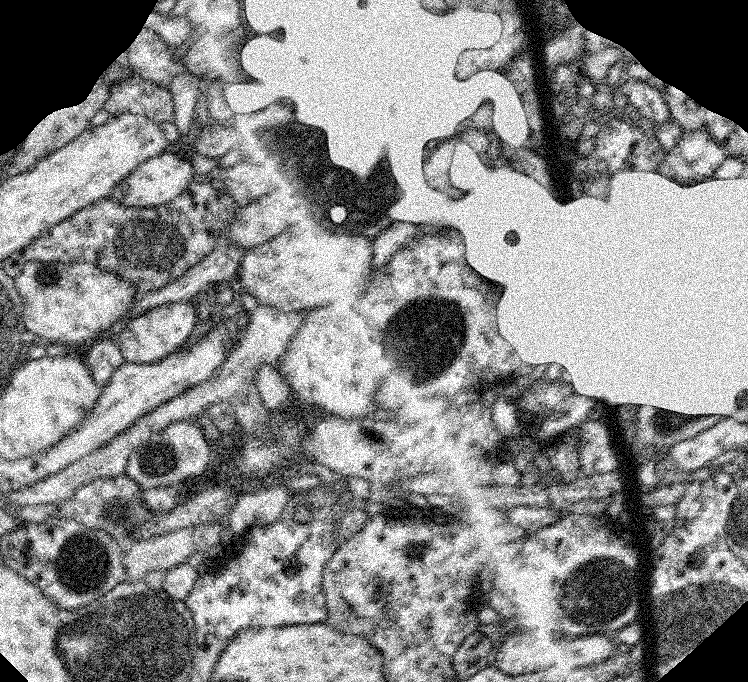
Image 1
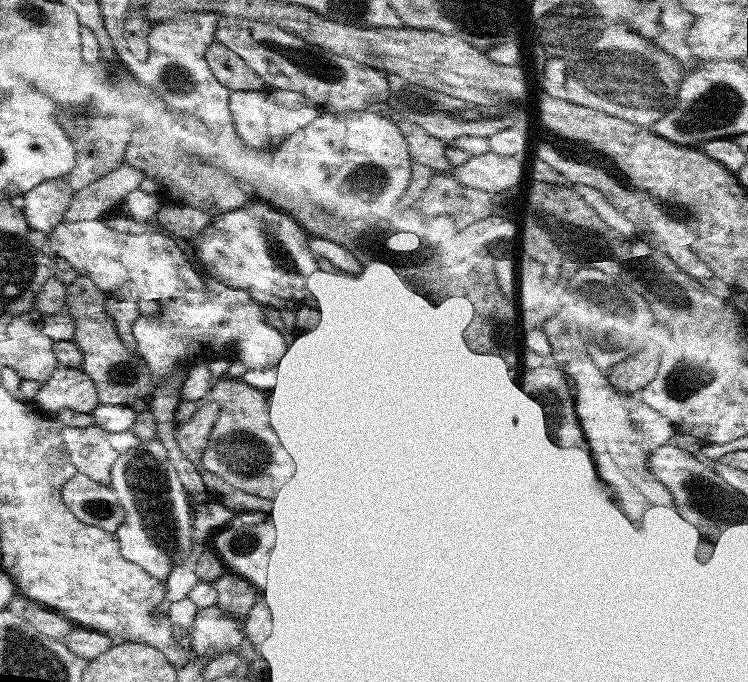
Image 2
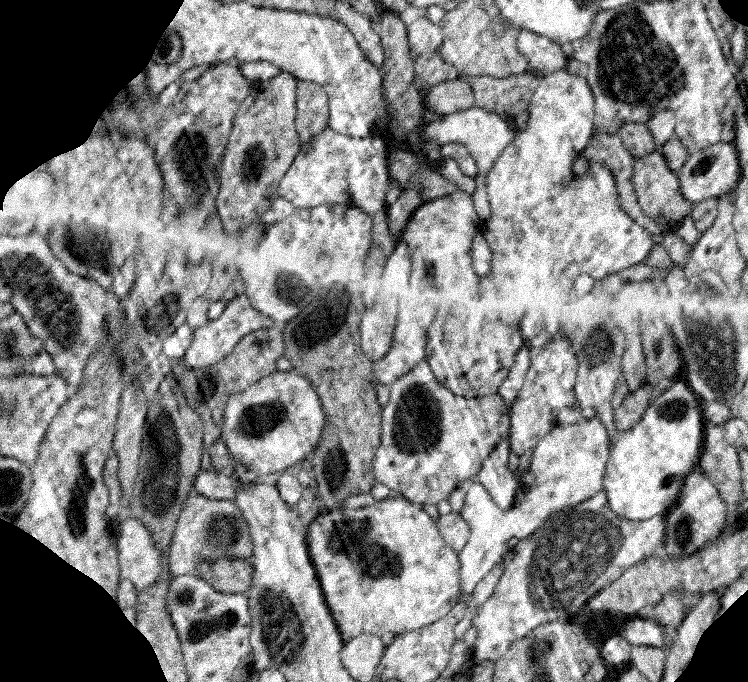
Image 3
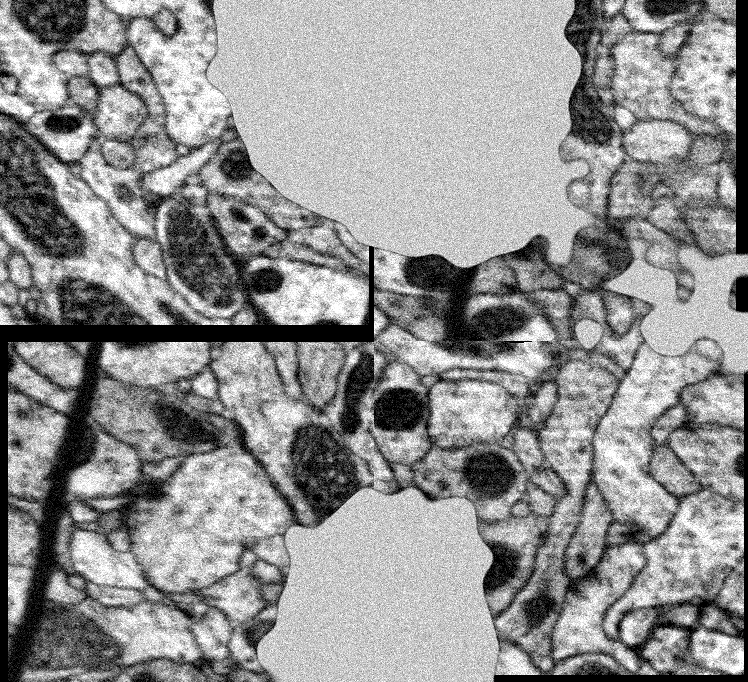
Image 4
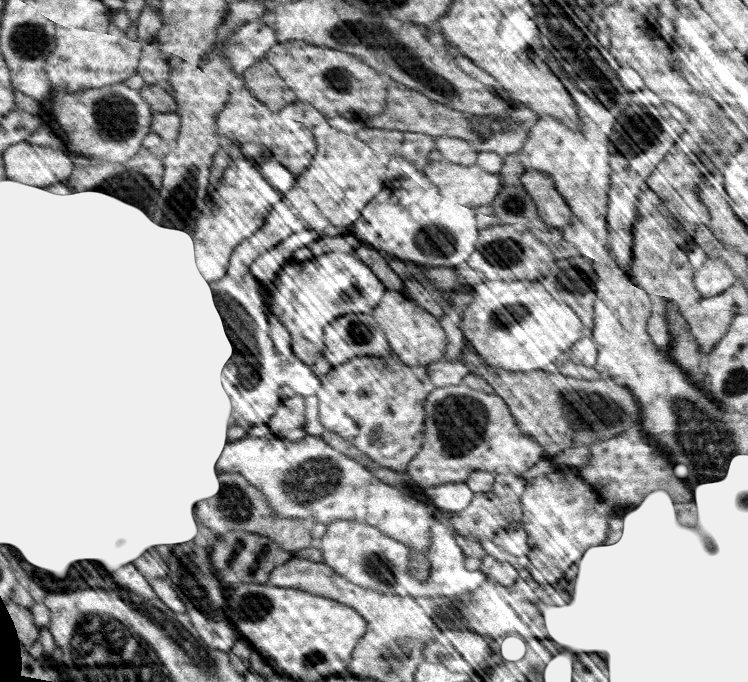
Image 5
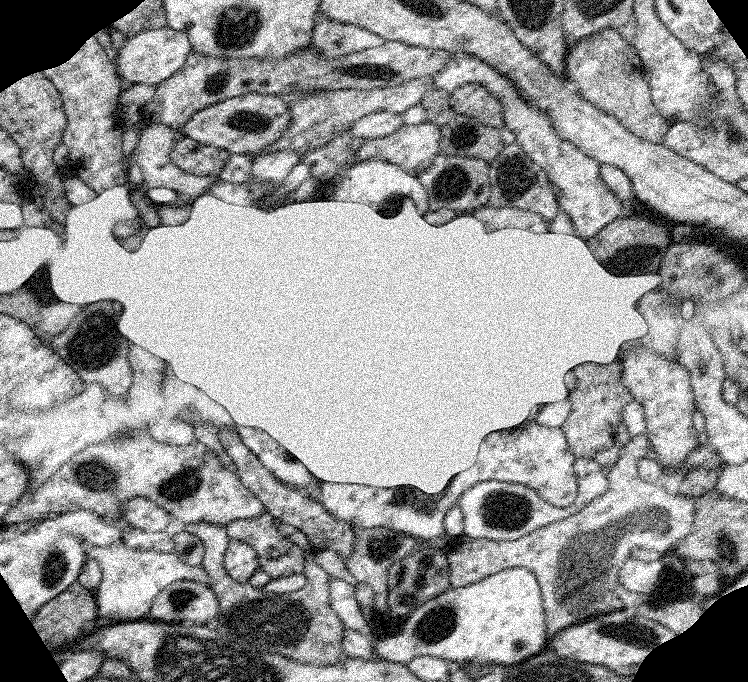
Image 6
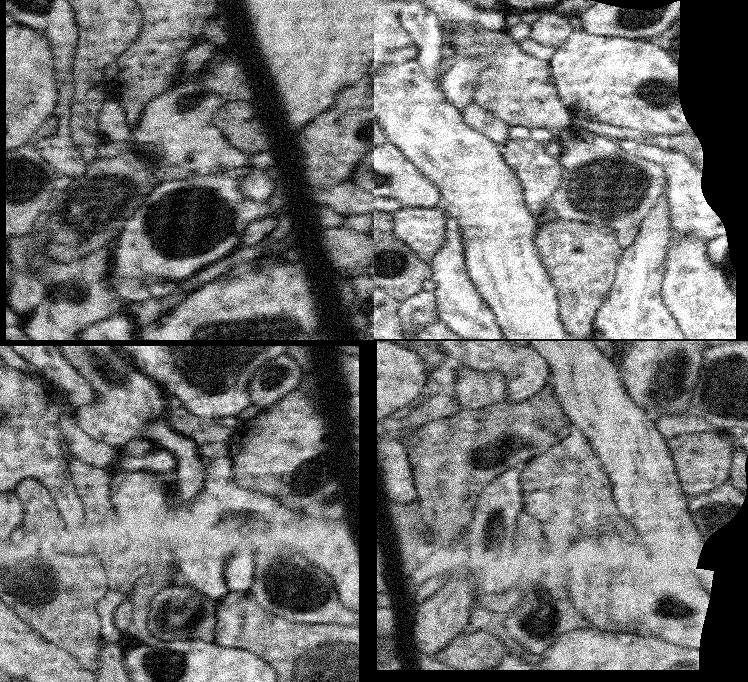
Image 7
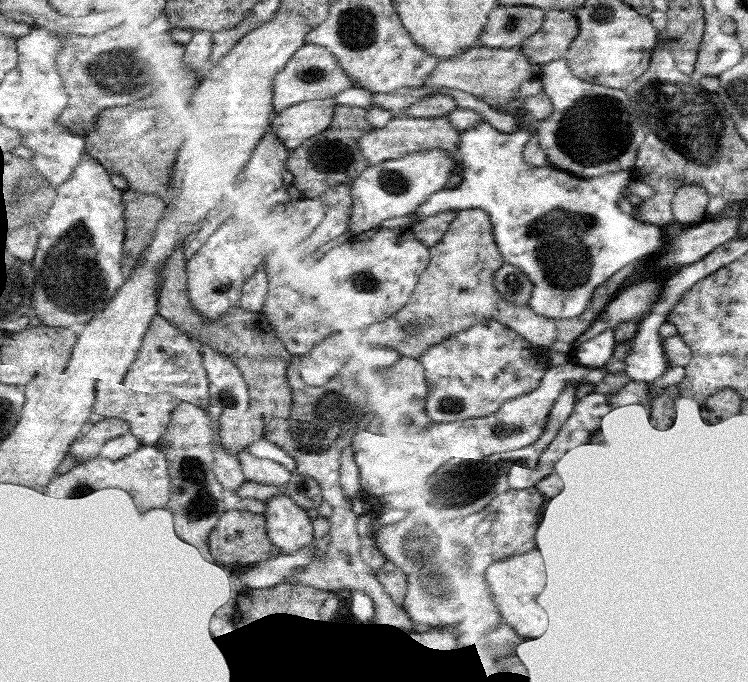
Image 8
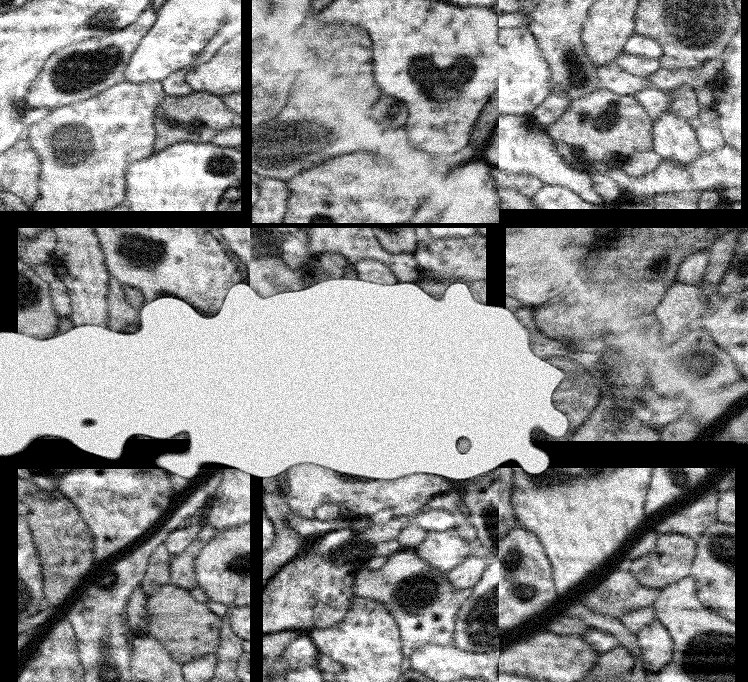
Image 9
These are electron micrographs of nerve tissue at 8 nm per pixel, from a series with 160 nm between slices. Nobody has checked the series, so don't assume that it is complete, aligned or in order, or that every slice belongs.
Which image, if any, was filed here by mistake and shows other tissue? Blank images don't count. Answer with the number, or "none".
1

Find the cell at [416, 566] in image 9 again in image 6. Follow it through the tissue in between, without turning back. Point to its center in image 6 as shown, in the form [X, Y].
[131, 579]

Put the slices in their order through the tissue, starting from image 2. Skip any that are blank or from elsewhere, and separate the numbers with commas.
2, 3, 4, 5, 6, 7, 8, 9

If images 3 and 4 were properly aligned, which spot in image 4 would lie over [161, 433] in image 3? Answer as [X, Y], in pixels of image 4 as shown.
[603, 250]

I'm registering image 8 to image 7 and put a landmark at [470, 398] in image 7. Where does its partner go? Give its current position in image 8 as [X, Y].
[253, 290]

